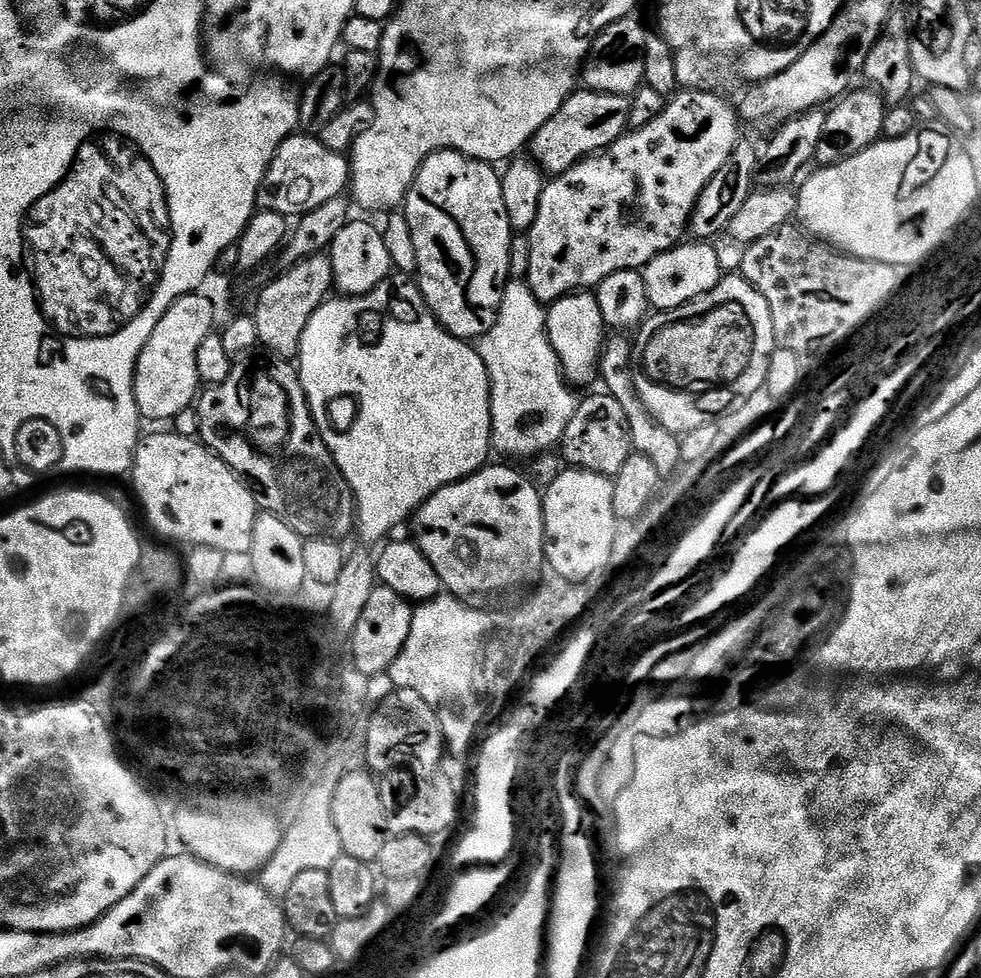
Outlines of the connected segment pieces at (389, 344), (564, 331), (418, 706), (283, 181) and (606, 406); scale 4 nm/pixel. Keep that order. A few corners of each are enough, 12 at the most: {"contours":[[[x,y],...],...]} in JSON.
{"contours":[[[419,283],[329,298],[312,417],[379,545],[489,463],[492,387]],[[595,295],[547,309],[548,337],[564,379],[598,376],[606,325]],[[392,690],[373,711],[367,769],[378,776],[446,754],[433,707]],[[293,134],[256,203],[299,218],[345,195],[350,164],[315,135]],[[613,396],[580,400],[558,445],[565,465],[615,478],[633,456]]]}

